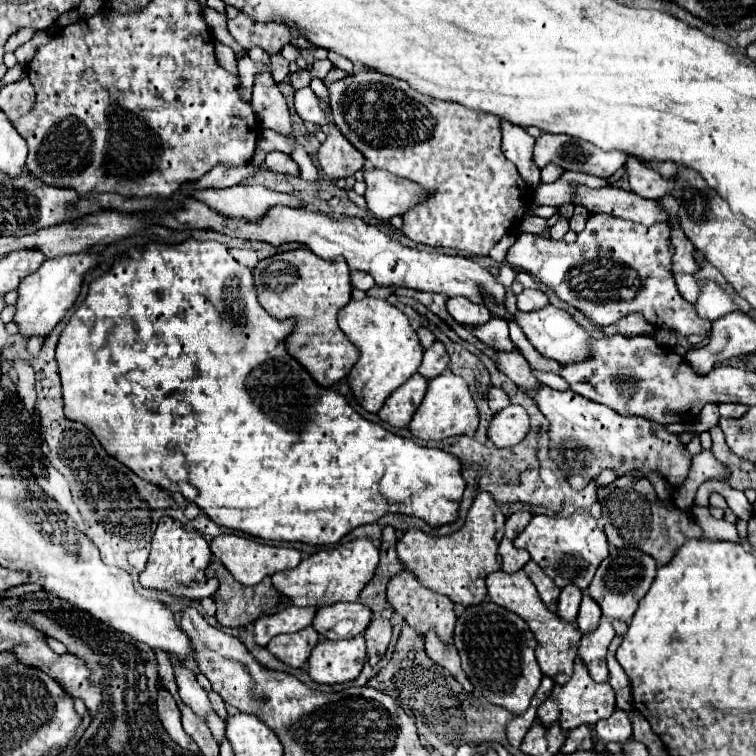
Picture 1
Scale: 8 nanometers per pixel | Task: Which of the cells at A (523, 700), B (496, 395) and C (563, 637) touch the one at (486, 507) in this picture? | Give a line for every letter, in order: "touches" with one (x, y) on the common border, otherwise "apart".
A: touches (477, 603)
B: apart
C: touches (485, 580)

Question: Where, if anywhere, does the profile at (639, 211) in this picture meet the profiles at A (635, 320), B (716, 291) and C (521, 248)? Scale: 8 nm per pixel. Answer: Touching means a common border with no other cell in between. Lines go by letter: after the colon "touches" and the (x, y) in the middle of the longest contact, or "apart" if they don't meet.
A: apart
B: apart
C: touches (629, 219)

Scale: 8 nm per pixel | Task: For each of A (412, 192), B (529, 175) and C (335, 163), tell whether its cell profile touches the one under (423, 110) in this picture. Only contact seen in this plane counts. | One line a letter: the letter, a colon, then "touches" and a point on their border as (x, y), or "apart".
A: touches (407, 179)
B: touches (511, 161)
C: touches (349, 141)

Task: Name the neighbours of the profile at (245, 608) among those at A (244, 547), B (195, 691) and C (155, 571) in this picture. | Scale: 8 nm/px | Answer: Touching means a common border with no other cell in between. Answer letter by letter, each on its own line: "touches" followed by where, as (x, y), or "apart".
A: touches (233, 576)
B: apart
C: touches (218, 586)

